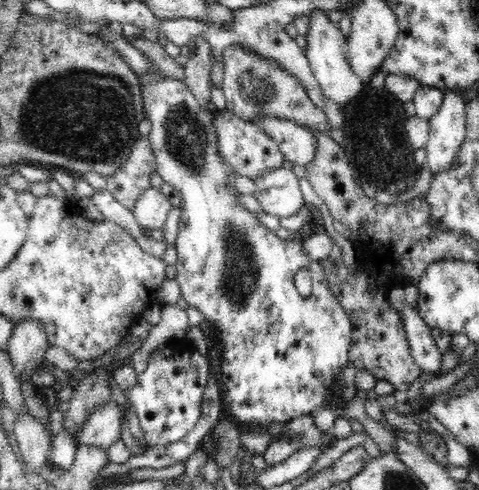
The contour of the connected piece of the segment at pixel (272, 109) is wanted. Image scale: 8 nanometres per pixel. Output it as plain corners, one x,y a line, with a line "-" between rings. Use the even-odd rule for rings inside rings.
227,45
223,49
224,78
222,90
227,99
226,110
236,114
244,121
257,116
294,120
297,124
318,130
331,136
331,126
324,110
318,108
309,98
303,84
293,73
287,71
273,57
263,57
241,45

